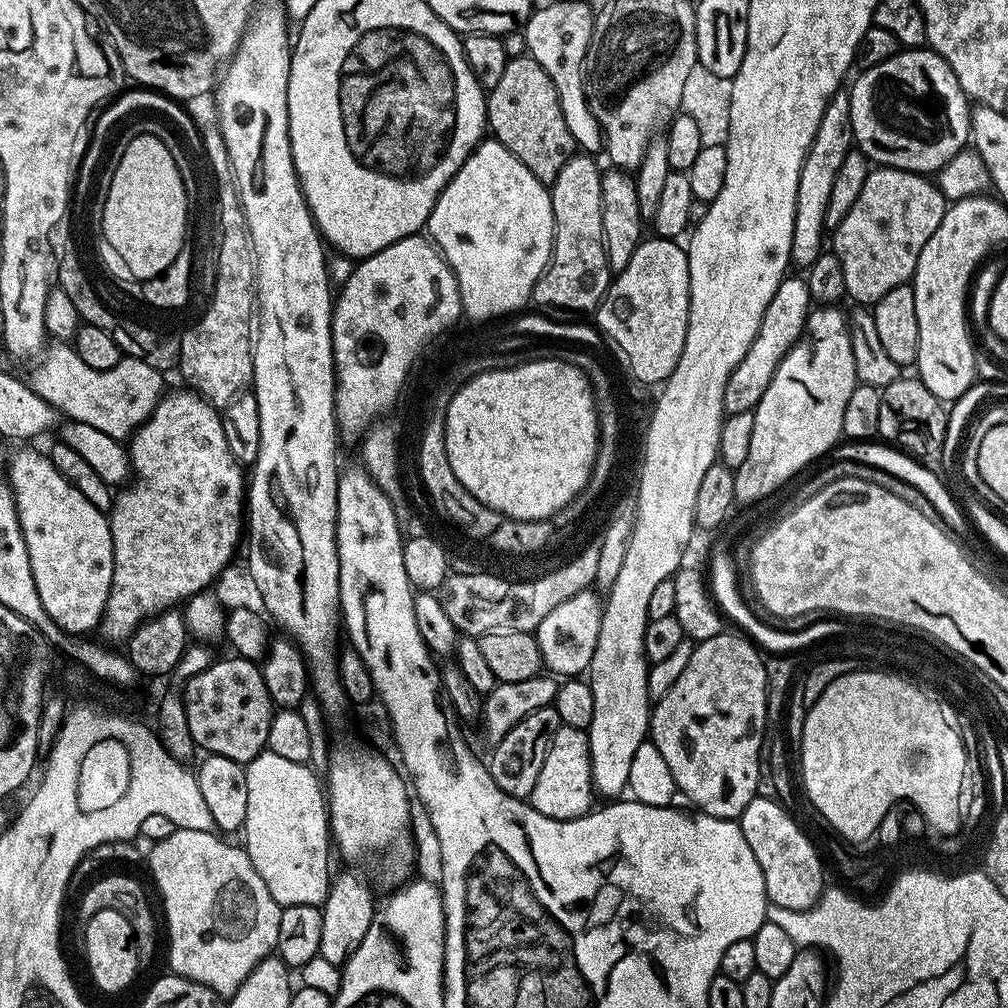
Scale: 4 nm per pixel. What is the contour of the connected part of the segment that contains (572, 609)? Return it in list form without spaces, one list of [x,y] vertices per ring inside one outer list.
[[[589,590],[566,598],[562,606],[554,606],[554,610],[550,610],[550,614],[546,614],[546,618],[542,618],[542,622],[536,627],[534,635],[543,667],[553,677],[576,678],[588,671],[594,656],[594,646],[598,644],[602,611],[599,599],[596,600],[593,594],[595,593]]]

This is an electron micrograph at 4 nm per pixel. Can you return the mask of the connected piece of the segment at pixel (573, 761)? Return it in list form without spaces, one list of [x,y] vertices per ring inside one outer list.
[[[561,726],[552,736],[549,748],[545,752],[545,761],[538,773],[530,803],[538,814],[555,820],[573,820],[593,811],[592,763],[588,734],[583,728],[565,728]]]

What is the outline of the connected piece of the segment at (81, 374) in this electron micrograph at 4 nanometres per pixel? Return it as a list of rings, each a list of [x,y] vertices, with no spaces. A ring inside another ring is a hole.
[[[68,342],[53,343],[33,368],[36,368],[30,377],[33,390],[50,402],[57,413],[65,412],[69,421],[94,426],[121,442],[127,441],[147,420],[165,391],[165,377],[146,360],[124,356],[110,370],[94,370],[94,366],[86,366],[78,358],[75,347]]]

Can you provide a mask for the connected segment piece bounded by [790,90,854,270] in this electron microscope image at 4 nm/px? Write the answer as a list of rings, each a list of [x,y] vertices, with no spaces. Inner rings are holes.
[[[835,92],[822,110],[822,122],[818,122],[818,134],[810,142],[810,150],[802,162],[802,174],[798,174],[798,198],[794,214],[794,236],[792,238],[791,263],[807,270],[822,253],[826,244],[826,205],[830,202],[830,190],[834,187],[834,177],[848,152],[853,151],[852,123],[850,122],[850,98],[848,92]]]

